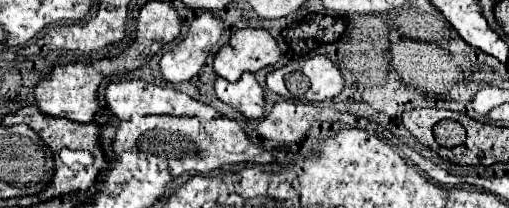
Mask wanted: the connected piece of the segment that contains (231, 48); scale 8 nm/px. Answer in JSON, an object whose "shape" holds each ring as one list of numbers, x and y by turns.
{"shape":[[238,29,214,55,212,69,216,75,234,83,242,73,256,73,266,65,274,65,278,59,280,49,266,29]]}

